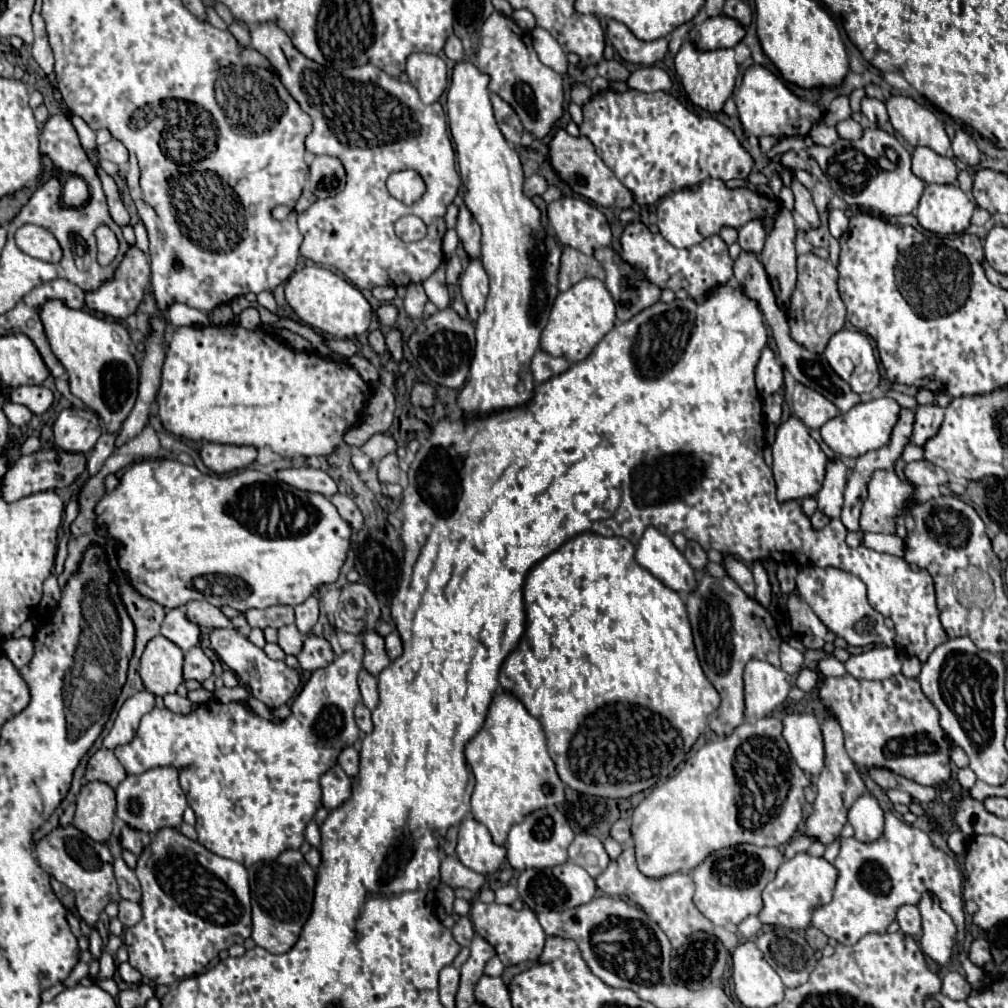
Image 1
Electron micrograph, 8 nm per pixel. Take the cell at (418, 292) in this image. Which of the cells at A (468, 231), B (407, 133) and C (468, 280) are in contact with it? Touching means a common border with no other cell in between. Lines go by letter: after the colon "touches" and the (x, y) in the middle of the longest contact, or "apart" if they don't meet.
A: apart
B: touches (413, 283)
C: apart

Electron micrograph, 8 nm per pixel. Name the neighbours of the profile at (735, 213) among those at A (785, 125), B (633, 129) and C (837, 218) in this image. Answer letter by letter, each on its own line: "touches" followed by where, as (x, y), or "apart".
A: apart
B: touches (691, 186)
C: apart

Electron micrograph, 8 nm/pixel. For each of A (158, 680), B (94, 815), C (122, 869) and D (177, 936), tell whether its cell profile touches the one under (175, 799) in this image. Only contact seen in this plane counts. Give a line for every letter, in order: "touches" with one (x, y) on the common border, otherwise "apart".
A: apart
B: touches (116, 803)
C: apart
D: touches (163, 827)

